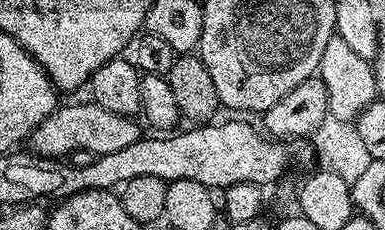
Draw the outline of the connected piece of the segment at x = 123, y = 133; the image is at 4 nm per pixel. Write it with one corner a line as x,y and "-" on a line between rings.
92,100
77,102
74,106
61,104
51,112
51,116
43,120
43,124
33,129
32,153
43,158
64,159
77,149
91,152
94,156
120,152
122,148
128,148
143,137
143,130
137,127
137,121
133,116
119,116
119,112
107,112
107,108

